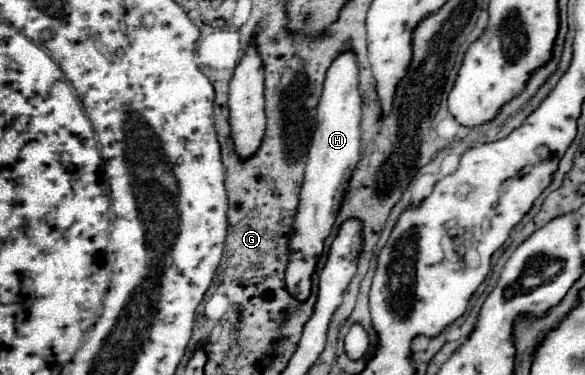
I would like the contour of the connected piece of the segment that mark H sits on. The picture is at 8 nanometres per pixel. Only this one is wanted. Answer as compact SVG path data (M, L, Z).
M351 51L341 53L327 71L323 95L317 105L317 127L313 143L307 155L305 179L299 193L299 207L293 219L293 231L289 235L289 263L285 269L287 291L299 301L307 301L311 295L313 273L323 253L325 239L331 233L339 205L347 191L353 169L359 161L359 121L361 121L361 95L357 91L357 63Z

